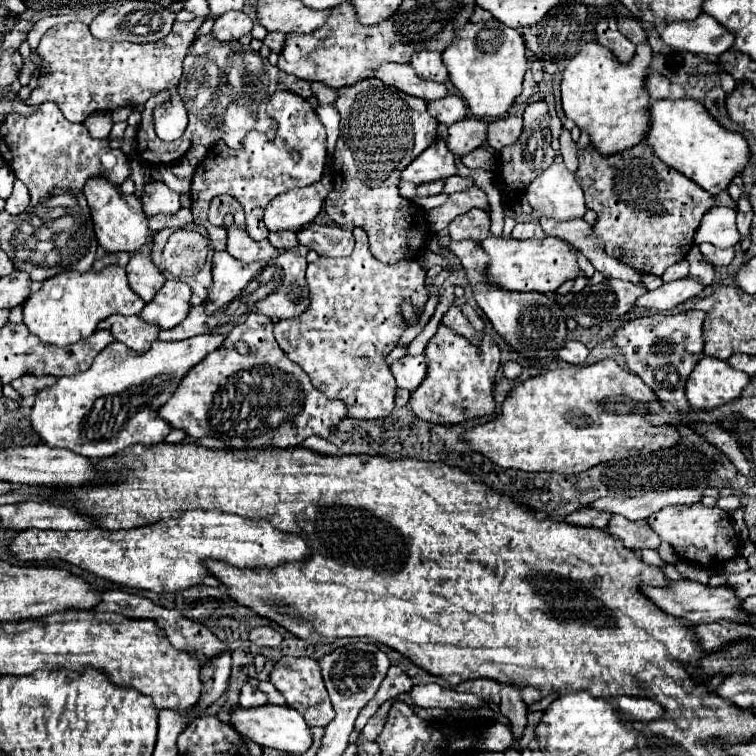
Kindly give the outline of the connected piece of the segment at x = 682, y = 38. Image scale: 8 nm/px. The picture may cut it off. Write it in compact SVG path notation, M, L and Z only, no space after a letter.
M699 14L691 22L671 22L661 34L663 42L703 56L719 56L735 42L735 34L725 26L719 26L709 14Z

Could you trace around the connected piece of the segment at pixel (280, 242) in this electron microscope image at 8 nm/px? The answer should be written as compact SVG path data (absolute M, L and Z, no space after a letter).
M271 232L269 234L269 242L277 250L291 250L291 248L295 248L299 244L295 232Z

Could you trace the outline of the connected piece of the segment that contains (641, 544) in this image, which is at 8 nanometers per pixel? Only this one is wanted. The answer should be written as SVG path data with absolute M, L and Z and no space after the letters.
M613 516L607 526L607 532L619 536L625 542L625 546L631 550L657 548L661 542L647 522L631 522L623 516Z

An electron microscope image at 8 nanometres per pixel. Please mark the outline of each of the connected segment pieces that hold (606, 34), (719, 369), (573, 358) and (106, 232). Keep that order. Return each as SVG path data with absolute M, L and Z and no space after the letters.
M607 16L607 18L599 20L595 32L597 32L597 42L599 42L601 46L607 46L607 48L617 56L619 62L627 64L627 62L633 58L633 54L635 54L635 44L631 44L631 42L617 30L617 18L615 18L615 16Z
M703 356L695 370L689 374L685 384L685 396L691 404L691 408L717 408L731 400L735 400L741 394L741 388L749 384L749 376L745 372L733 370L725 360L717 360L711 356Z
M569 340L569 342L565 342L565 346L561 348L559 356L561 356L561 360L565 360L565 362L569 362L569 364L579 366L579 364L583 364L585 358L589 356L589 350L587 350L585 344L581 344L581 342L577 342L577 340Z
M95 176L87 186L83 188L89 210L91 210L91 220L93 220L93 230L97 236L97 242L107 250L107 252L137 252L141 246L145 246L151 238L151 232L147 228L147 218L143 216L141 200L137 196L123 194L121 188L107 178Z

